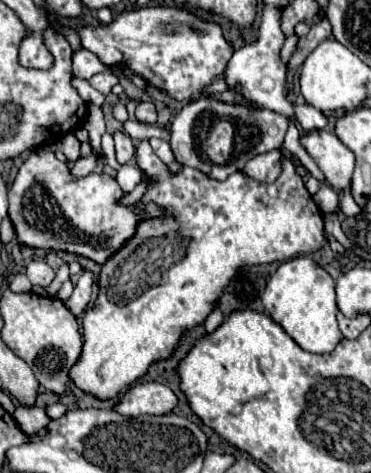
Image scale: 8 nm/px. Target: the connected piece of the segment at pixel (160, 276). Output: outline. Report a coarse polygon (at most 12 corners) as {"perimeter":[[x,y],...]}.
{"perimeter":[[136,159],[164,213],[98,275],[68,377],[100,401],[170,359],[238,269],[328,245],[274,183]]}

